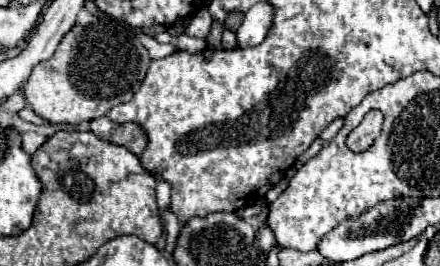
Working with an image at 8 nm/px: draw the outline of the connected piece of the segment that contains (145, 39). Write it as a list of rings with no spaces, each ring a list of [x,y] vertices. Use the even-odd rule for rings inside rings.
[[[142,31],[136,33],[136,39],[148,49],[150,59],[164,59],[164,57],[168,57],[168,55],[172,55],[172,53],[176,51],[176,45],[174,45],[174,43],[168,43],[168,45],[158,43],[152,35],[146,35],[146,33],[142,33]]]

